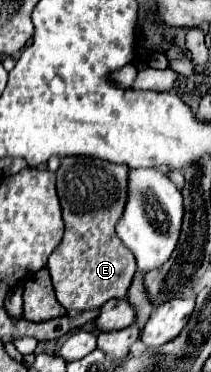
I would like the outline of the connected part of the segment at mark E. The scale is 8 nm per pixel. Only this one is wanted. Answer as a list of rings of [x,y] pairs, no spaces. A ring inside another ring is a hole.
[[[65,157],[61,159],[61,167],[57,171],[57,195],[59,195],[59,201],[61,201],[61,207],[63,207],[63,221],[65,221],[65,235],[63,235],[63,241],[61,245],[51,253],[49,257],[49,275],[51,275],[51,281],[53,281],[53,287],[55,287],[55,293],[57,293],[57,301],[71,313],[71,315],[77,315],[81,311],[87,311],[87,309],[99,309],[105,301],[109,299],[123,299],[133,283],[133,275],[135,275],[135,269],[137,269],[137,263],[135,263],[135,257],[129,249],[125,249],[125,245],[121,243],[121,239],[117,237],[115,233],[115,223],[123,217],[123,207],[127,205],[127,167],[125,165],[115,165],[115,163],[107,163],[107,161],[101,161],[101,159],[93,159],[93,157]]]

